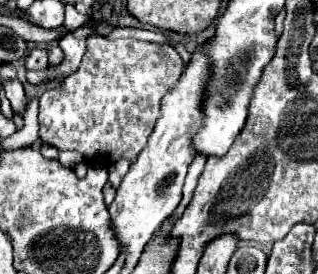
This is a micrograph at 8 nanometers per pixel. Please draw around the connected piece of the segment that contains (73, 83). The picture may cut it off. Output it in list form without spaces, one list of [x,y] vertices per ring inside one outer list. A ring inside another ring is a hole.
[[[102,36],[88,38],[88,52],[82,58],[80,68],[64,78],[58,88],[50,88],[40,96],[40,142],[54,146],[56,150],[80,150],[88,160],[100,160],[112,164],[120,158],[136,161],[154,130],[160,100],[166,90],[172,90],[182,74],[182,58],[168,44],[140,42],[140,40],[106,40]]]

